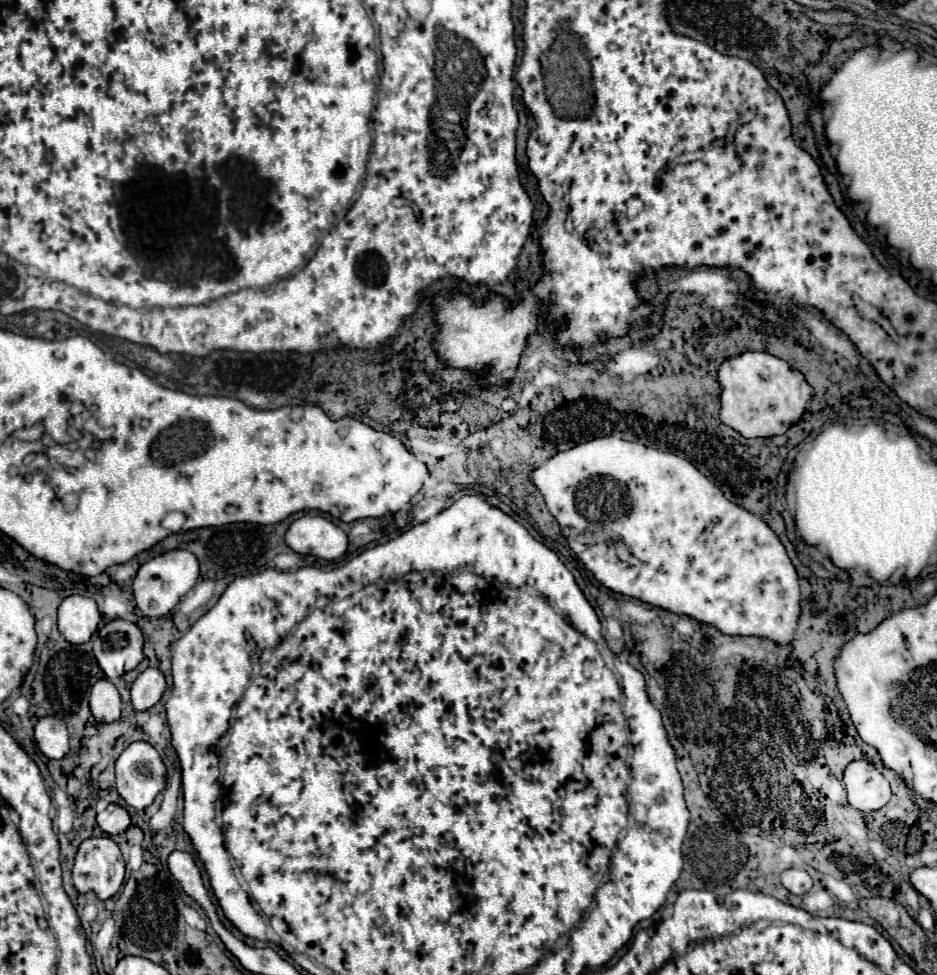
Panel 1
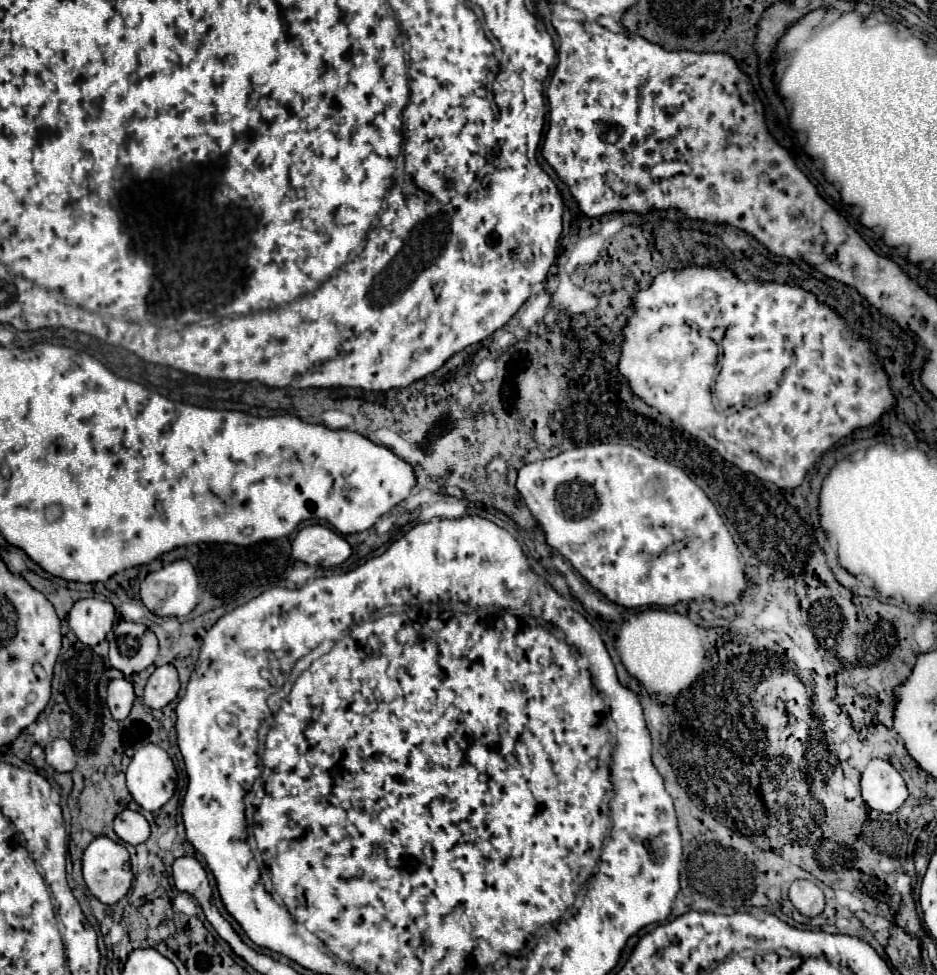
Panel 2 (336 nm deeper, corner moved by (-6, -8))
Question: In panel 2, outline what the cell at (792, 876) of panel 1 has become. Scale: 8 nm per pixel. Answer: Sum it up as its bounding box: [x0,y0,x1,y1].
[790,880,824,916]

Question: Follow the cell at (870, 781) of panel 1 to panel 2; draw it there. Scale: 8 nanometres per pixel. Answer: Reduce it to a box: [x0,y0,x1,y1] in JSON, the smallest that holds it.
[860,758,908,814]

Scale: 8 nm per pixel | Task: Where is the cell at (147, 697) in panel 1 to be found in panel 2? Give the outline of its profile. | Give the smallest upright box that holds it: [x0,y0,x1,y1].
[144,664,180,710]

